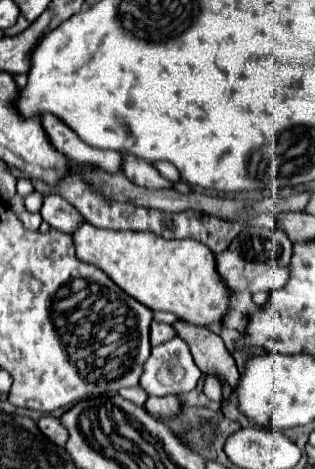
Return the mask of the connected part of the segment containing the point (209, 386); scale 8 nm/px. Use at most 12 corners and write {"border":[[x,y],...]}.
{"border":[[206,376],[204,394],[220,402],[222,382],[216,376]]}

